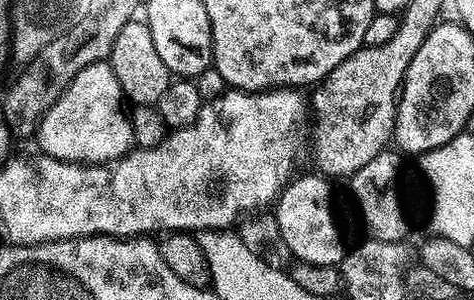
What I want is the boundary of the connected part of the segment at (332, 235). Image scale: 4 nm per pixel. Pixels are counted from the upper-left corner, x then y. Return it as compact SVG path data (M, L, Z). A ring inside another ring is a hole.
M297 176L276 198L274 228L281 233L285 246L297 262L305 265L339 266L344 259L346 245L340 242L340 229L332 214L332 189L328 186L331 184L323 176L315 176Z

